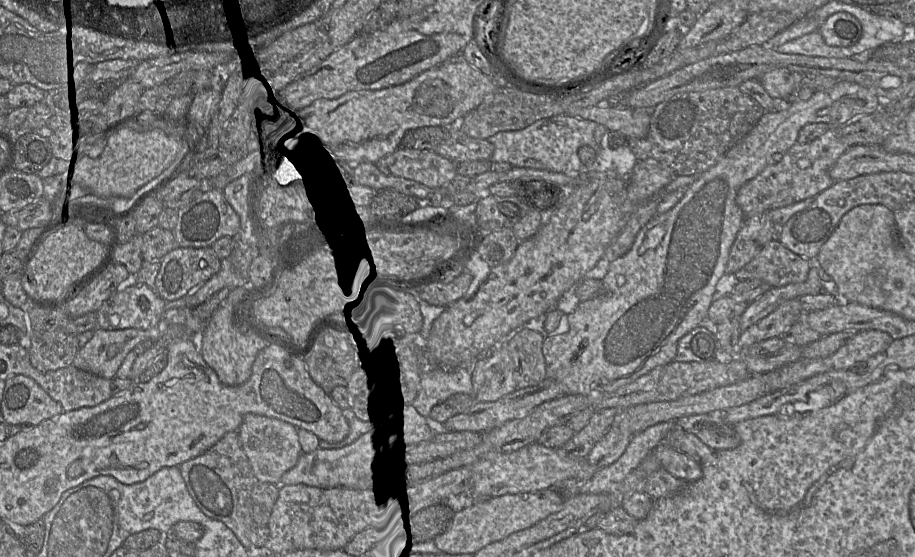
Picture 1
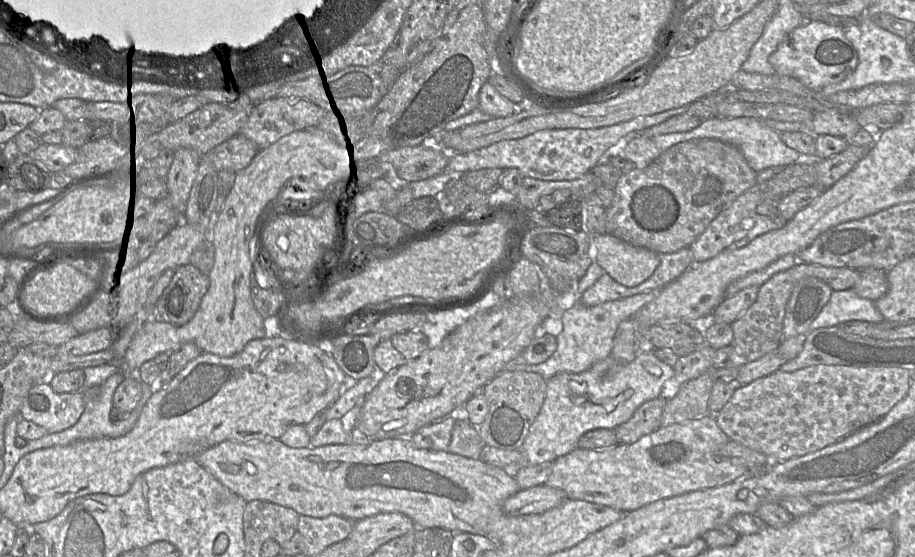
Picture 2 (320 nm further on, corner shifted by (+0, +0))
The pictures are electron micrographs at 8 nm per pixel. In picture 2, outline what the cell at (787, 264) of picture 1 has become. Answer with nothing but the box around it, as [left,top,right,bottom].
[731,262,859,362]

